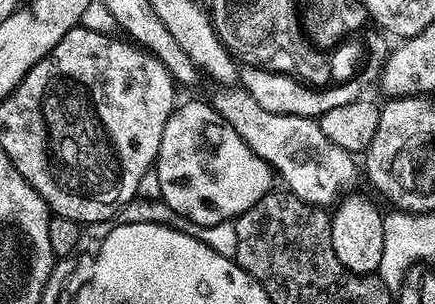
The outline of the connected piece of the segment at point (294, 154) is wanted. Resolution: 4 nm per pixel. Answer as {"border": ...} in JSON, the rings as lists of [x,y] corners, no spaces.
{"border":[[[237,86],[218,92],[221,93],[215,101],[217,113],[230,124],[256,159],[269,164],[279,180],[285,183],[282,185],[294,196],[314,206],[333,206],[354,191],[357,172],[359,176],[358,161],[357,164],[353,161],[356,160],[354,153],[343,150],[343,146],[335,146],[335,142],[323,134],[320,123],[314,117],[271,114],[271,110],[263,110],[249,92]]]}

